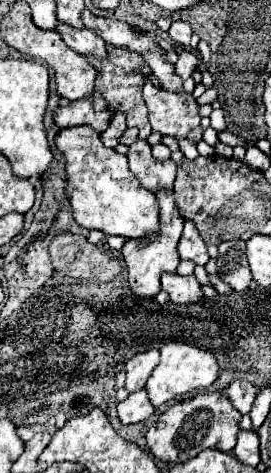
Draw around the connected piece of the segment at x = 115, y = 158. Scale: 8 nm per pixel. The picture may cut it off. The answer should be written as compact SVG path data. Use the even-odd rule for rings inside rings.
M81 98L71 104L63 104L55 110L55 124L61 130L57 136L57 148L67 160L67 196L73 206L73 216L83 228L95 228L105 234L143 238L159 232L159 204L153 192L141 186L127 166L127 156L103 146L101 134L107 130L115 110L107 108L95 112L91 98ZM89 124L89 126L83 126Z

